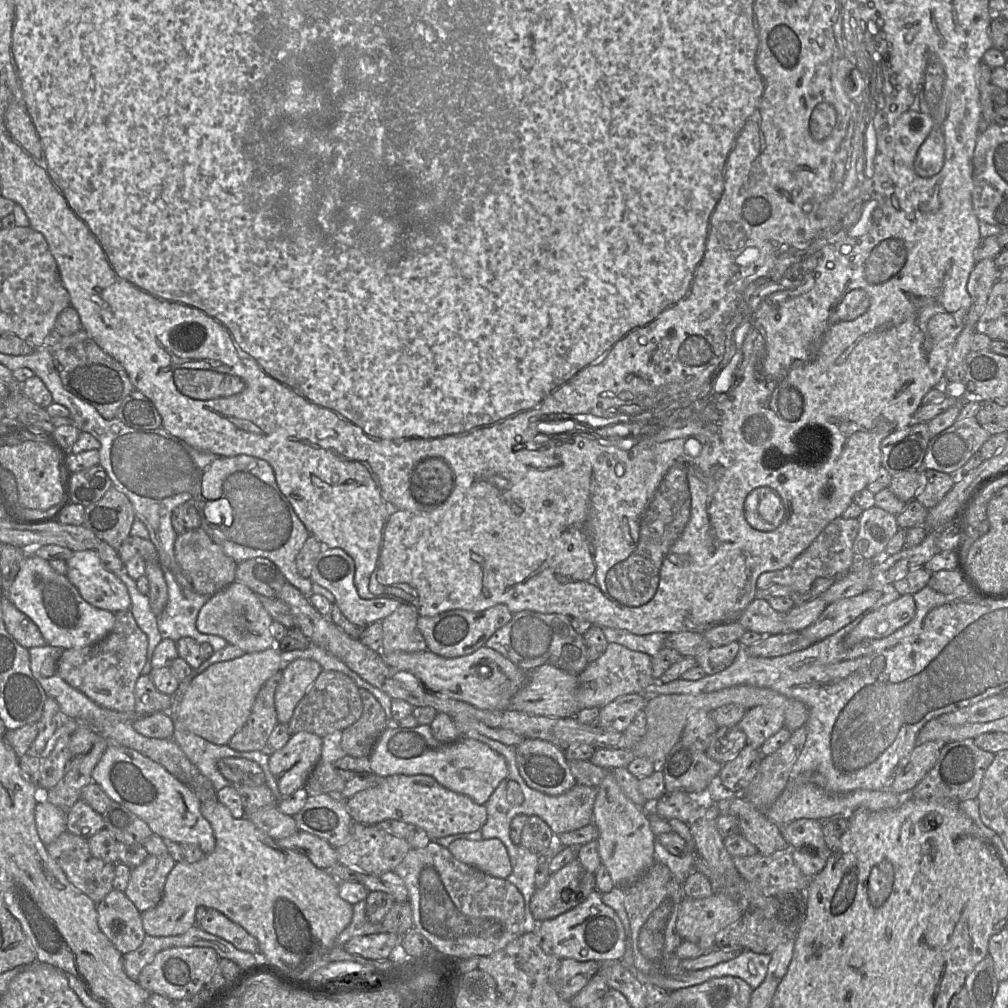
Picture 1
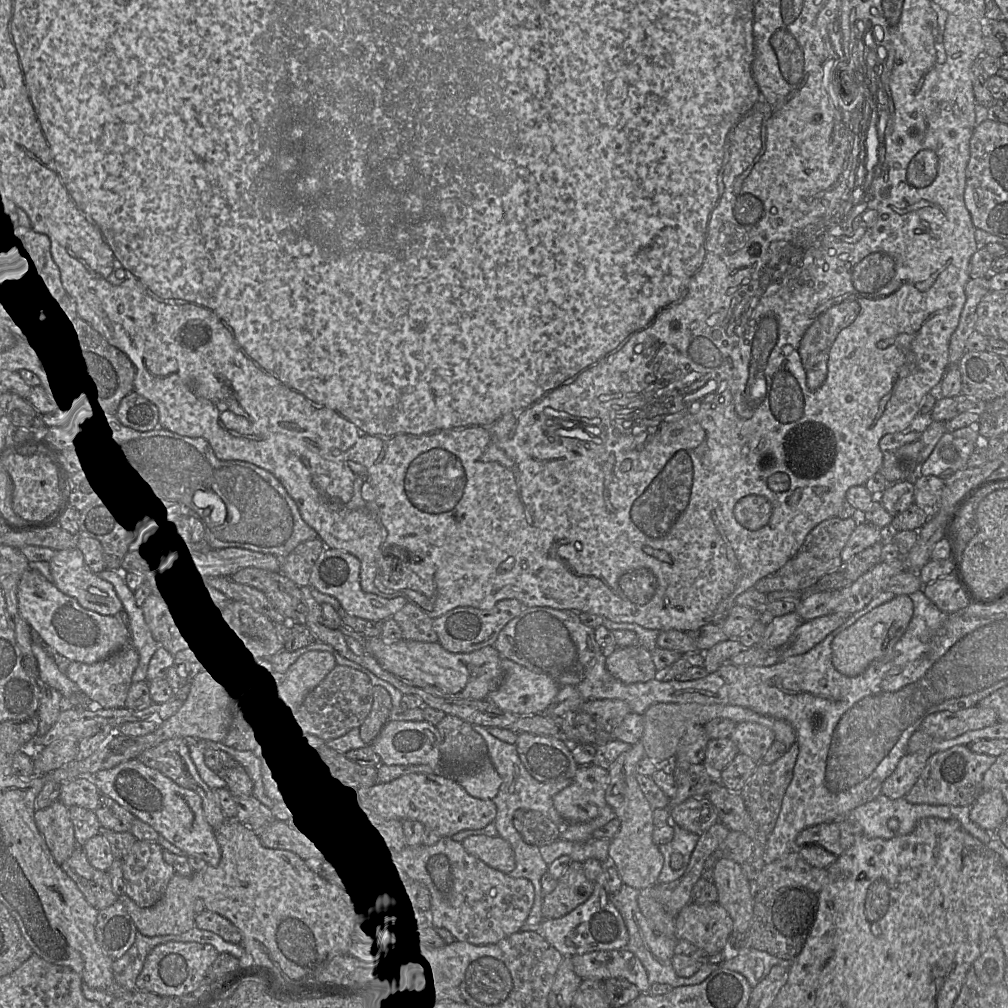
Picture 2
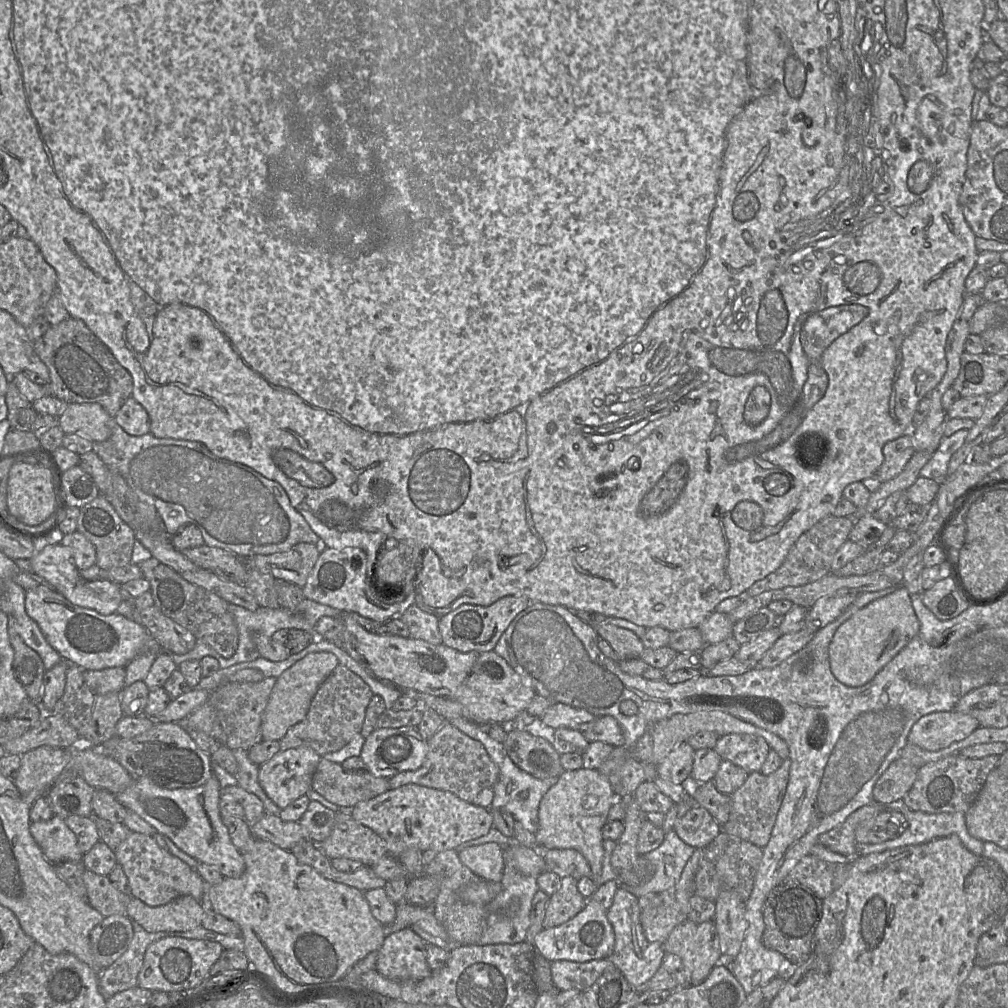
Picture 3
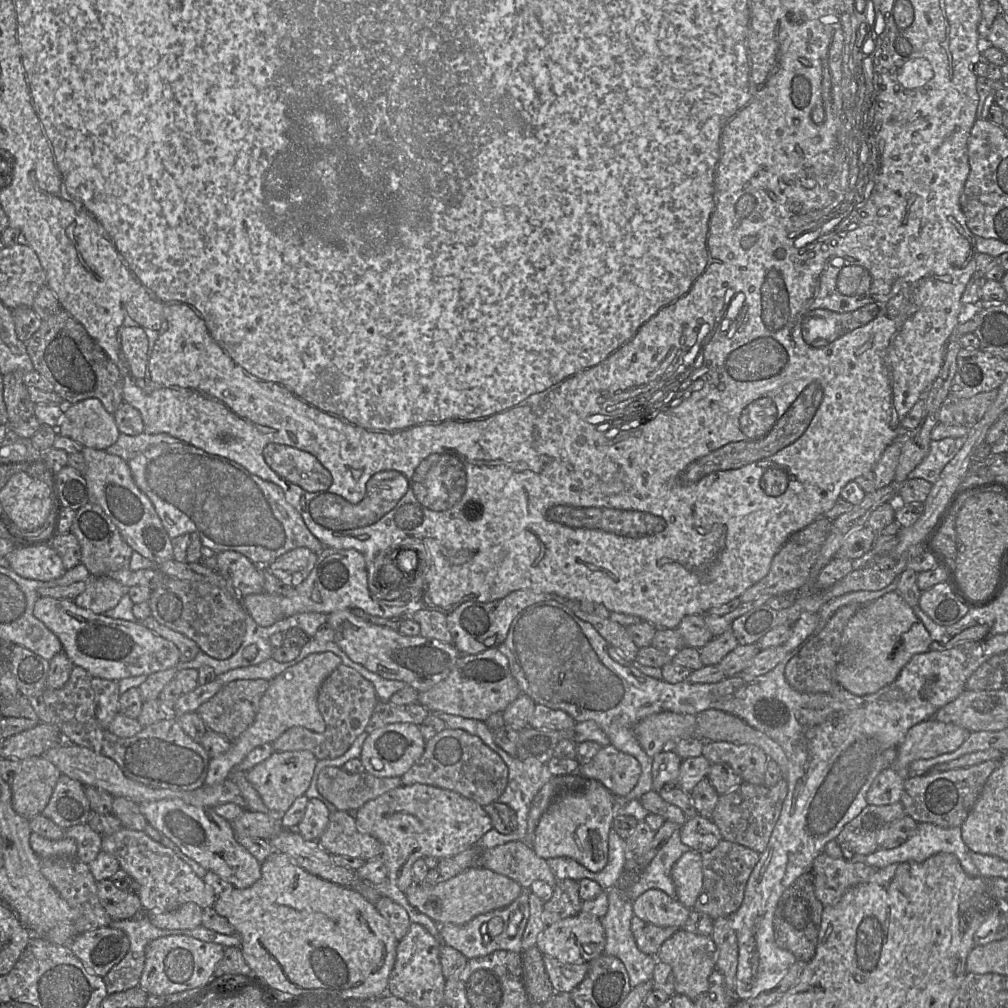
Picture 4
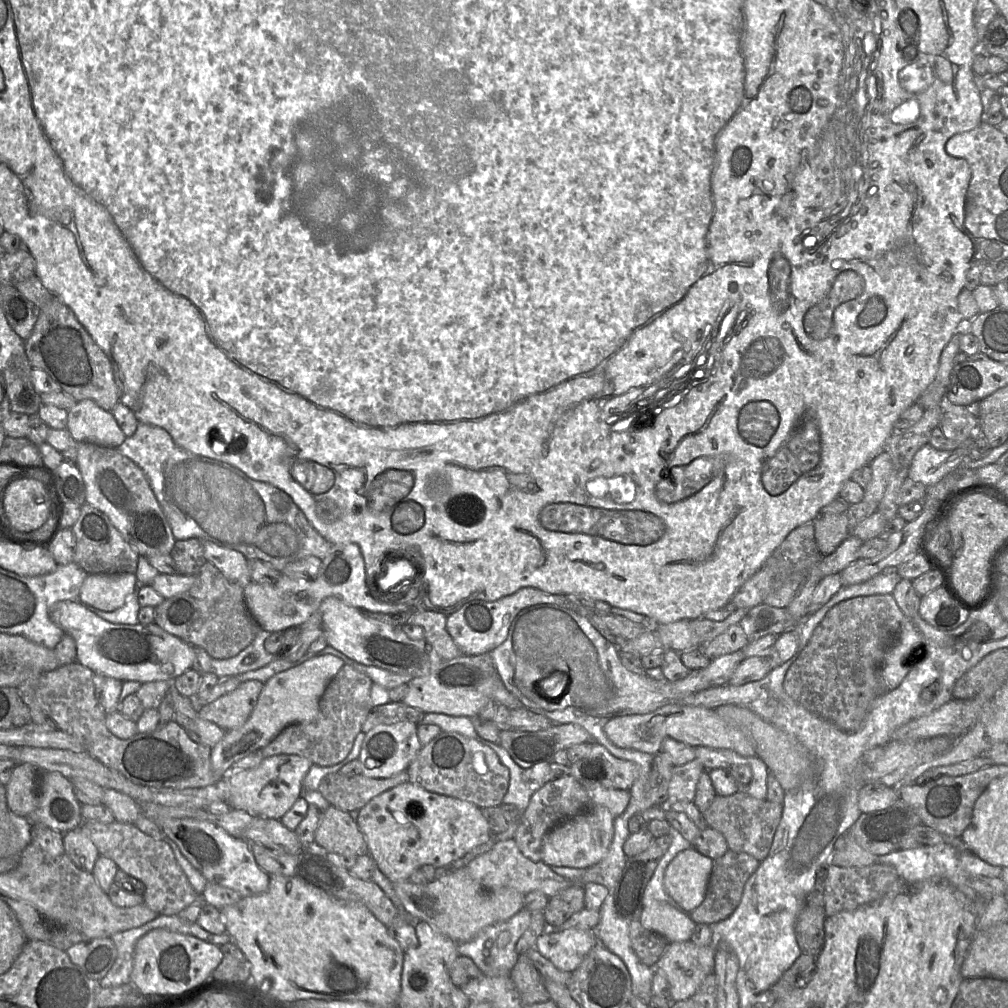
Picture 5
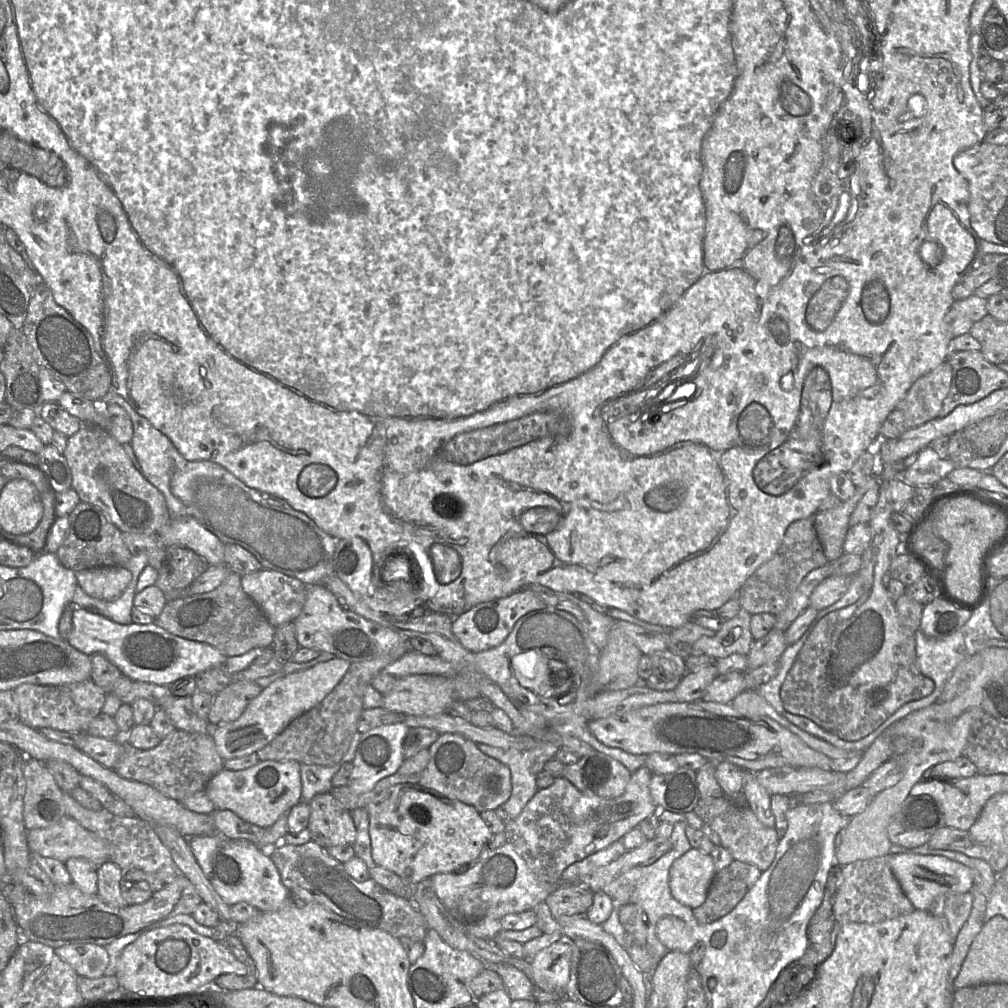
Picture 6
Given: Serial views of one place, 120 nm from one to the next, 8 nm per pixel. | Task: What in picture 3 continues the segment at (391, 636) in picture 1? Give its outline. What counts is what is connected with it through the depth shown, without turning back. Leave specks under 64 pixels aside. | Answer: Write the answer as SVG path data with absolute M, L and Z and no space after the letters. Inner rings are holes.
M412 605L399 617L406 624L409 637L426 641L432 645L442 644L439 618L435 615L424 612L416 605Z

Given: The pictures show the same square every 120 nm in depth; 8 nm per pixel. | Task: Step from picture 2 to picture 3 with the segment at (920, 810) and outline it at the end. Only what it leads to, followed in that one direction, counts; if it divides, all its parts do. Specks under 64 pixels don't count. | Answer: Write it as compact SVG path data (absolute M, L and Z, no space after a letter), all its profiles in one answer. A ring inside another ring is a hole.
M903 800L894 801L889 804L885 804L883 810L892 810L895 812L901 812L908 821L907 829L898 837L892 840L888 840L877 844L859 844L857 843L856 856L864 856L871 853L879 853L886 850L891 850L903 846L917 845L932 841L937 838L947 837L950 835L957 835L963 845L972 853L976 855L983 855L984 842L971 836L966 826L966 816L963 812L954 813L926 813L922 811L911 810Z

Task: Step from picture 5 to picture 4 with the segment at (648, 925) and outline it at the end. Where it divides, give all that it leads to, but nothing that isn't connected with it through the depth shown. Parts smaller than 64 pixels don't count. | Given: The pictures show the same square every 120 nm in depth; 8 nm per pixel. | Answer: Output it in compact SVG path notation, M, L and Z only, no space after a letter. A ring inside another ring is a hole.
M650 889L633 902L634 915L660 927L684 928L690 914L677 898L671 898L657 889Z

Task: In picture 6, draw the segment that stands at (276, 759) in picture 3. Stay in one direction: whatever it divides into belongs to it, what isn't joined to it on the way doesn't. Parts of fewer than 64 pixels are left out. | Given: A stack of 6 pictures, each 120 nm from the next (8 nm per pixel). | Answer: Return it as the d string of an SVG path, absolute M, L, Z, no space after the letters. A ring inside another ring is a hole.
M266 760L239 771L224 768L208 782L204 793L216 809L230 810L246 822L268 828L301 801L300 763Z

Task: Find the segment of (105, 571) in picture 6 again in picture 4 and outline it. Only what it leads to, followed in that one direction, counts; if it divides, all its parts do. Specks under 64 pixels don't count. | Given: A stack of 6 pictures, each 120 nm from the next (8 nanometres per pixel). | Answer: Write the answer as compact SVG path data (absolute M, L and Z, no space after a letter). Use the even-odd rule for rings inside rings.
M100 576L73 601L77 606L89 609L95 614L104 614L117 606L126 594L126 590L118 581L109 576Z

